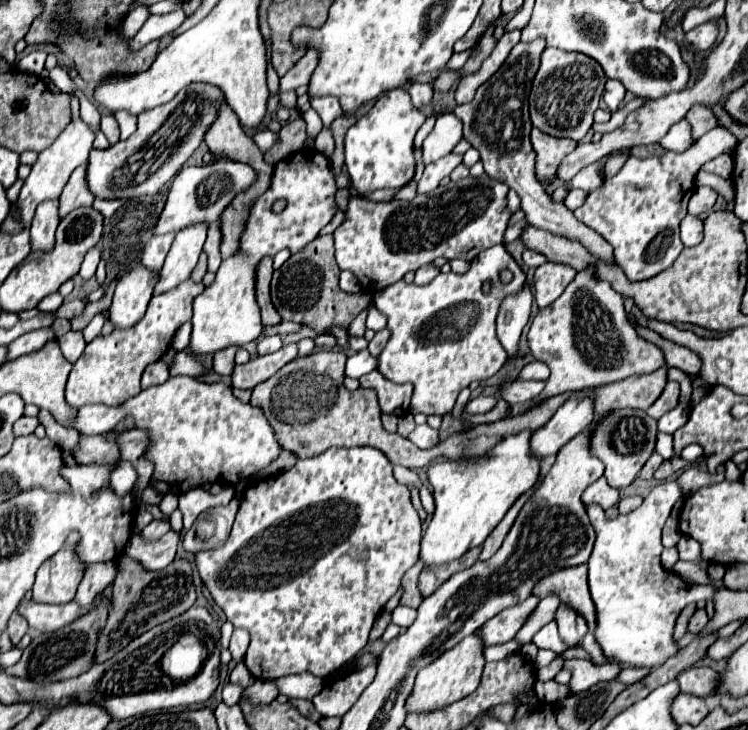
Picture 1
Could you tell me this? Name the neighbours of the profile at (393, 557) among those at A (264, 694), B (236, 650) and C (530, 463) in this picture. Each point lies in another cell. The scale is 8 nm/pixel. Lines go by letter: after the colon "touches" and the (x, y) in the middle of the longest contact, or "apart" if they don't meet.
A: touches (264, 680)
B: touches (249, 639)
C: touches (419, 547)

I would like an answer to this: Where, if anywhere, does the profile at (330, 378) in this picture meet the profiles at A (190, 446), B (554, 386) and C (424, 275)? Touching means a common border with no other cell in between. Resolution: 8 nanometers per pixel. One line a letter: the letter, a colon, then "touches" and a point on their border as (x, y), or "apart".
A: touches (268, 424)
B: touches (542, 402)
C: apart

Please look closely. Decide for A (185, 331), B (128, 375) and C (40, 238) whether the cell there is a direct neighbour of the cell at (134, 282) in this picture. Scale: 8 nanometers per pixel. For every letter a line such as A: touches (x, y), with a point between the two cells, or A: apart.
A: apart
B: touches (140, 319)
C: apart

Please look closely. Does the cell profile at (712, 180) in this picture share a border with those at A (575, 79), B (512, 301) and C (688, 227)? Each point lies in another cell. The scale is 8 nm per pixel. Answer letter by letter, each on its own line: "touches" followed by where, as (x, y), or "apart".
A: apart
B: apart
C: apart

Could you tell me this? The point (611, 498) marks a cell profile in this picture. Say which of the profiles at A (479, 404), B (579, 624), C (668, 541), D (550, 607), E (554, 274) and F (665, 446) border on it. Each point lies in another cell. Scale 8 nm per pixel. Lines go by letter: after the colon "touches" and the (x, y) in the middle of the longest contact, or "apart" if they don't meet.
A: apart
B: apart
C: apart
D: apart
E: apart
F: apart

